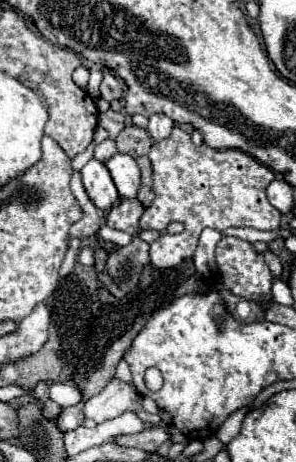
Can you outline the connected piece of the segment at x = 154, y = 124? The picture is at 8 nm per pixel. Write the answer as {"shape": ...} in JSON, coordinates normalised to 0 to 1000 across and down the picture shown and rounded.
{"shape":[[[510,249],[510,253],[503,253],[503,275],[497,275],[497,284],[510,288],[510,297],[517,297],[524,305],[544,305],[544,301],[571,297],[571,288],[578,288],[584,275],[591,275],[591,266],[584,266],[564,249]]]}

